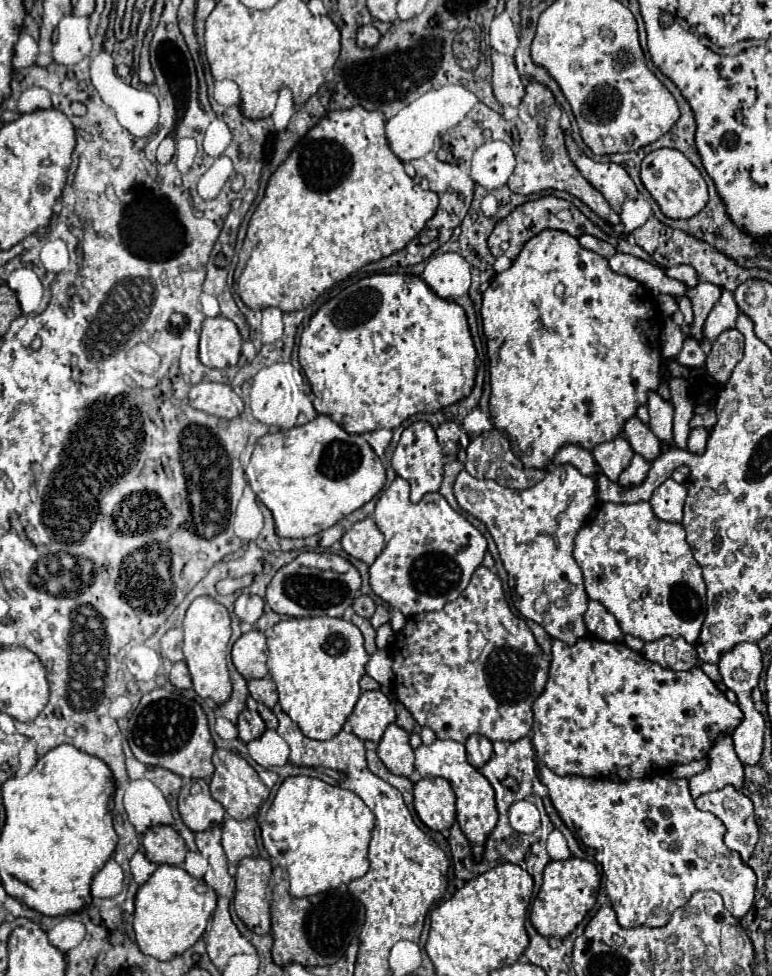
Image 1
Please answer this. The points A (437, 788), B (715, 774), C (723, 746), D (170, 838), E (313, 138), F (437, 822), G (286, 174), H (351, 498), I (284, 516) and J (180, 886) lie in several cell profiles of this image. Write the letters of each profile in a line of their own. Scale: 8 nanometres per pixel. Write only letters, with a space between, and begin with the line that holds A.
A F
B C
D
E G
H I
J

